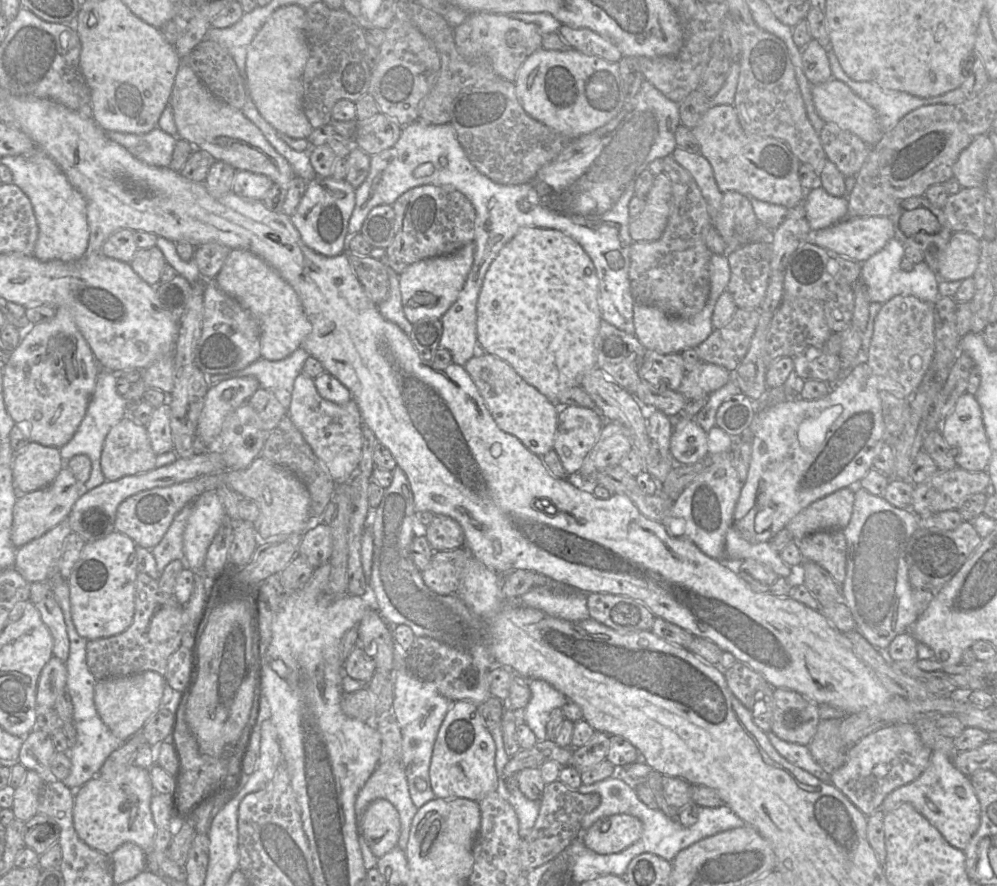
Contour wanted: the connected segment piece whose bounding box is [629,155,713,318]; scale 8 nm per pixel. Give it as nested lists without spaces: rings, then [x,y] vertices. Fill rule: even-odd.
[[[672,157],[663,160],[663,172],[669,177],[672,186],[671,210],[662,236],[651,242],[634,242],[630,247],[629,280],[635,303],[651,305],[676,318],[690,318],[699,313],[707,301],[710,281],[708,264],[713,255],[706,245],[706,236],[713,226],[706,201],[695,180]]]

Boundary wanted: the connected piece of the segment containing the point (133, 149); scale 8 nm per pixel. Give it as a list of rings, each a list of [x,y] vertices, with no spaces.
[[[156,127],[143,134],[111,131],[107,136],[126,148],[138,160],[157,167],[168,167],[178,137]]]

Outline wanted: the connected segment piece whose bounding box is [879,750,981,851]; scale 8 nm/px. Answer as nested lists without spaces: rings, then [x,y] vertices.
[[[940,750],[932,751],[929,766],[916,780],[888,794],[879,809],[884,812],[889,812],[903,803],[911,804],[941,833],[951,846],[962,851],[965,850],[980,826],[980,803],[969,777],[961,773],[953,765],[952,759]]]

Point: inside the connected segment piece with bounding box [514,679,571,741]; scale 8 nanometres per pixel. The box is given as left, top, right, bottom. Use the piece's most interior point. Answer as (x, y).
(544, 698)

